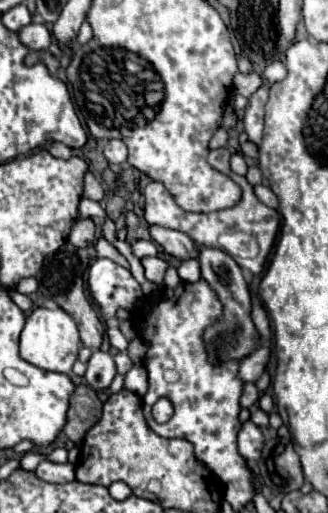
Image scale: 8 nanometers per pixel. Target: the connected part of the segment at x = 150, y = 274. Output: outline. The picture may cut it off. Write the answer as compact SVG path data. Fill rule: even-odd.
M142 260L142 266L144 266L144 274L146 274L146 280L154 282L154 284L162 284L164 280L164 272L166 272L166 262L164 260Z

